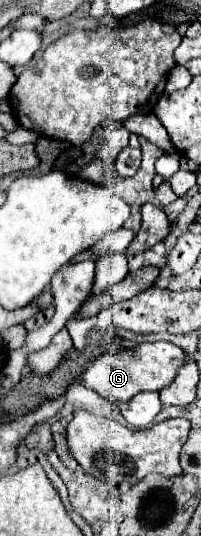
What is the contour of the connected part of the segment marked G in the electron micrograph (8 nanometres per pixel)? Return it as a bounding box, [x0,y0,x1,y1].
[81,341,185,401]

